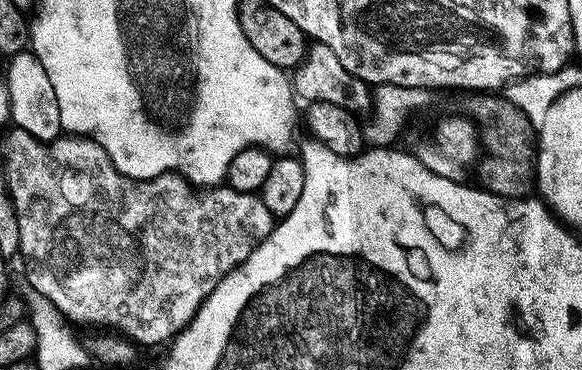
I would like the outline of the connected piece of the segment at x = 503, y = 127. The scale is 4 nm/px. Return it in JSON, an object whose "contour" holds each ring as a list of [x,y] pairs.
{"contour":[[[471,94],[467,100],[466,115],[470,117],[477,129],[477,140],[487,151],[487,156],[480,155],[479,180],[488,192],[494,192],[497,196],[505,196],[508,200],[522,200],[530,197],[537,188],[537,177],[535,175],[535,161],[537,159],[537,128],[530,118],[508,100],[503,94]]]}

